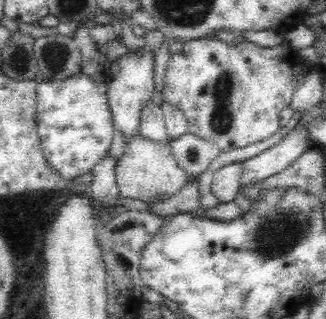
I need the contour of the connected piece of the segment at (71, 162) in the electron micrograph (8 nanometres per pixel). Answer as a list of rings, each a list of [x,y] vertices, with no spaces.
[[[79,72],[64,80],[44,79],[36,87],[36,127],[40,147],[51,168],[73,184],[73,178],[90,172],[97,161],[108,153],[114,131],[112,112],[108,105],[106,86],[95,83],[91,77]]]

